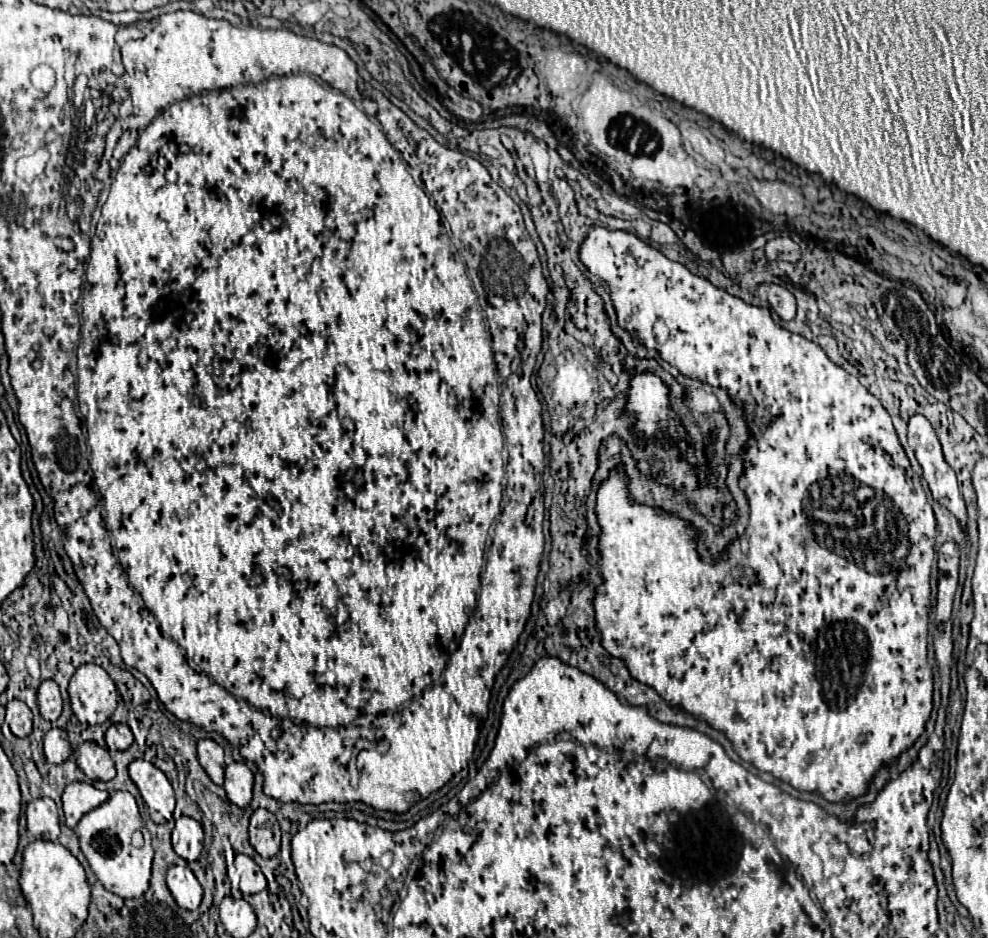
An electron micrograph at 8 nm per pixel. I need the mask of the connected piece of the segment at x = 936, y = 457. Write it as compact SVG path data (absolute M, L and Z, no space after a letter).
M919 413L913 415L913 417L909 417L909 421L907 421L907 443L909 443L909 447L915 451L915 457L917 457L919 465L923 467L923 477L927 479L933 497L957 517L963 533L967 533L967 505L965 505L965 499L963 499L963 495L959 493L959 485L955 471L953 471L953 469L945 463L945 459L943 459L941 443L939 443L939 439L937 439L937 435L935 435L935 429L933 429L931 423L927 421L927 417L923 417L923 415L919 415Z

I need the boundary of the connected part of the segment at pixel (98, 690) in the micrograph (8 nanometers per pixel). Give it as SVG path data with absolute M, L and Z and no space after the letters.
M81 665L69 683L71 709L81 723L101 725L105 723L117 705L117 689L109 673L95 665Z

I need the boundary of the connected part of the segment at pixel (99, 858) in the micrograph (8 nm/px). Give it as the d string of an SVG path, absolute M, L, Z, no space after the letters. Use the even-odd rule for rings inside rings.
M115 791L103 805L89 811L75 827L75 833L79 837L83 855L87 857L93 873L107 891L125 899L133 899L141 897L149 889L151 861L153 861L151 837L139 815L137 801L129 791ZM133 831L141 831L145 837L145 845L141 849L135 849L131 845Z

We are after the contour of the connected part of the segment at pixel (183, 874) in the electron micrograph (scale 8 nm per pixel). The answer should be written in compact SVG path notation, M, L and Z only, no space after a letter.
M171 867L167 873L167 887L175 901L179 903L179 907L189 911L199 907L203 889L189 867Z

